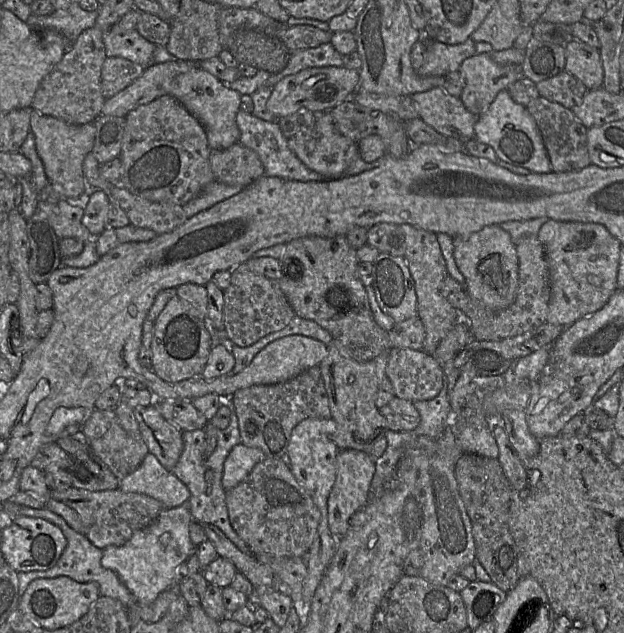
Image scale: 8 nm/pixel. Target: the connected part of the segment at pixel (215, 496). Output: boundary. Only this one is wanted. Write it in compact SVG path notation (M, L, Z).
M232 411L229 425L219 429L207 424L204 429L183 431L183 451L171 472L182 481L190 491L187 505L194 522L212 524L233 542L244 554L255 557L250 547L234 531L228 517L226 490L222 486L224 462L232 448L241 443L236 414Z

